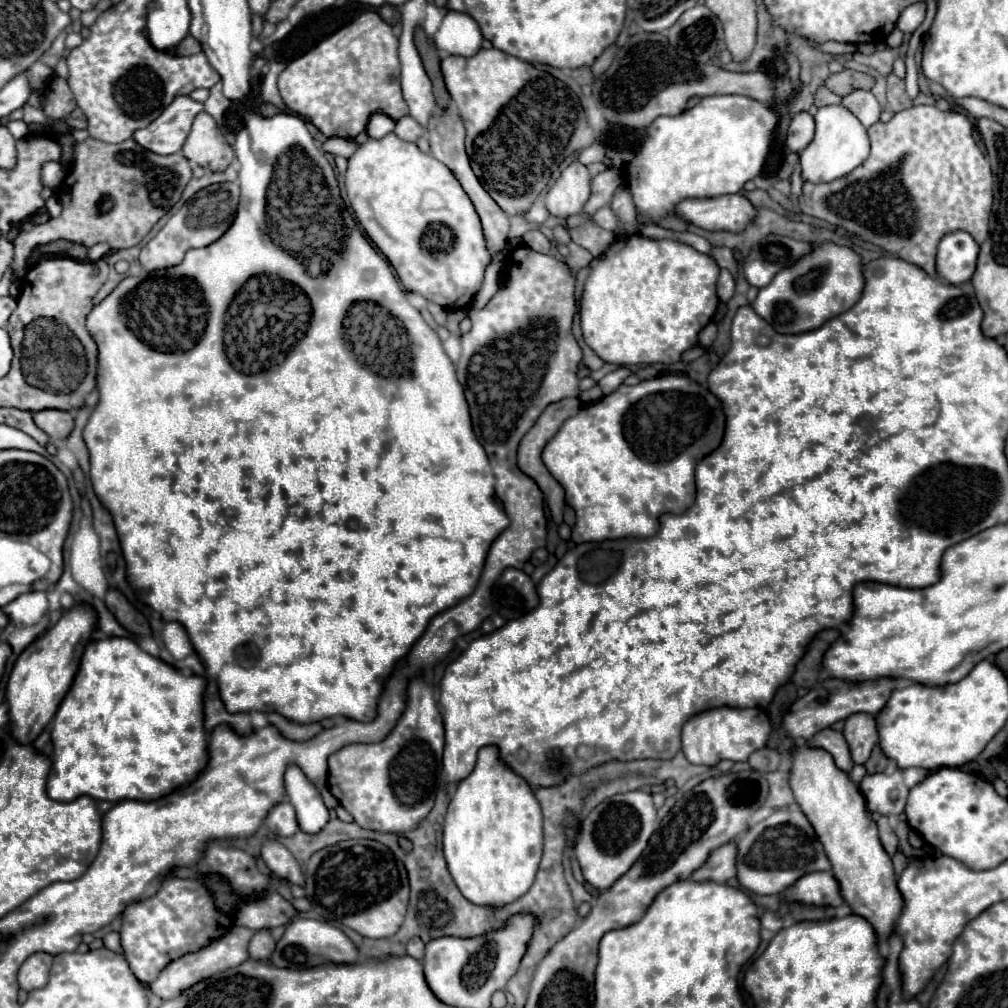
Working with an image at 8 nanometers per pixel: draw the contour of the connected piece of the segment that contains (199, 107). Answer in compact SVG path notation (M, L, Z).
M176 96L174 102L146 128L134 132L134 140L156 154L176 154L190 134L192 120L204 110L202 102L190 96Z

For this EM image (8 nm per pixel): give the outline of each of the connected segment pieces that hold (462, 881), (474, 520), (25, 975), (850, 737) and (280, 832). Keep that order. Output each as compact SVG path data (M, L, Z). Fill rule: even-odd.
M496 746L478 752L476 768L458 782L444 820L444 856L460 892L480 906L502 906L532 886L542 856L542 812L528 782L500 760Z
M244 110L244 112L240 112L240 116L238 116L238 118L240 118L240 128L238 128L238 130L236 130L236 142L234 142L234 150L236 150L236 156L238 156L238 160L240 160L240 204L238 204L238 214L236 214L236 220L234 220L234 224L232 224L232 226L230 226L230 228L228 228L228 232L226 232L226 234L224 234L224 236L222 236L222 238L220 238L220 240L216 240L216 242L214 242L214 244L210 244L210 246L206 246L206 248L198 248L198 250L188 250L188 252L186 252L186 258L184 258L184 262L182 262L182 264L178 264L178 266L174 266L174 268L170 268L170 270L158 270L158 272L152 272L152 274L148 274L148 276L146 276L146 278L133 278L133 277L131 277L131 285L130 285L130 286L129 286L129 287L128 287L128 278L126 278L126 280L124 280L124 282L120 282L120 284L118 284L118 288L116 288L116 290L114 290L114 292L112 292L112 294L110 294L110 296L106 296L106 298L104 298L104 300L102 300L102 302L100 302L100 304L98 304L98 306L94 306L94 310L92 310L92 312L90 312L90 314L88 314L88 320L86 320L86 326L88 326L88 330L90 330L90 334L92 334L92 338L94 338L94 340L96 340L96 344L98 344L98 390L100 390L100 400L98 400L98 406L96 406L96 408L94 408L94 418L92 418L92 416L90 416L90 420L88 420L88 424L86 424L86 428L84 428L84 440L86 440L86 446L88 446L88 452L90 452L90 466L92 466L92 468L90 468L90 478L92 478L92 486L94 486L94 492L96 492L96 494L98 494L98 498L100 498L100 500L102 500L102 504L104 504L104 506L106 506L106 508L108 508L108 510L110 510L110 512L112 512L112 516L114 516L114 524L116 524L116 530L118 530L118 538L120 538L120 544L122 544L122 552L124 552L124 558L126 558L126 564L128 564L128 580L130 580L130 584L132 584L132 586L134 586L134 588L136 588L136 590L138 590L138 592L148 592L148 594L140 594L140 598L142 598L142 600L144 600L144 602L146 602L146 604L148 604L148 606L152 606L152 608L154 608L154 610L156 610L156 612L160 612L160 614L162 614L162 618L164 618L164 620L166 620L166 622L170 622L170 620L176 620L176 622L180 622L180 624L182 624L182 626L184 626L184 628L186 628L186 632L188 632L188 634L190 634L190 640L192 640L192 644L194 644L194 648L196 648L196 652L198 652L198 656L202 656L202 658L204 658L204 664L206 664L206 668L208 668L208 672L212 672L212 674L214 674L214 676L216 676L216 678L218 678L218 688L220 688L220 696L222 696L222 700L224 700L224 704L226 704L226 708L228 708L228 712L252 712L252 710L258 710L258 712L280 712L280 714L282 714L282 716L286 716L286 718L290 718L290 720L294 720L294 722L318 722L318 720L322 720L322 718L332 718L332 716L348 716L348 718L354 718L354 720L358 720L358 722L370 722L370 720L374 720L374 718L376 718L376 708L378 708L378 698L380 698L380 692L382 692L382 686L384 686L384 682L386 682L386 678L388 678L388 676L390 676L390 672L392 672L392 668L394 668L394 664L396 664L396 662L398 662L398 660L400 660L400 658L404 658L404 656L406 656L406 654L408 654L408 652L410 652L410 648L412 648L412 646L414 646L414 642L416 642L416 640L418 640L418 638L420 638L420 636L422 636L422 634L424 634L424 628L426 628L426 626L428 626L428 622L430 622L430 620L432 620L432 618L434 618L434 614L440 614L440 612L442 612L442 610L446 610L446 608L450 608L450 606L454 606L454 604L458 604L458 602L460 602L460 600L462 600L462 598L466 598L466 596L470 596L470 594L472 594L472 592L474 592L474 588L476 588L476 584L478 584L478 578L480 578L480 574L482 574L482 568L484 568L484 560L486 560L486 552L488 552L488 548L490 548L490 544L492 544L492 542L494 542L494 538L496 538L496 536L498 536L498 534L500 534L500 532L502 532L502 530L504 530L504 528L506 528L506 526L508 526L508 516L506 516L506 512L504 512L504 506L502 506L502 504L500 504L500 500L498 500L498 498L496 498L496 494L494 494L494 474L492 474L492 470L490 470L490 464L489 464L489 460L488 460L488 456L486 456L486 452L484 452L484 448L482 448L482 444L480 444L480 442L478 442L478 440L476 440L476 436L474 436L474 432L472 432L472 420L470 420L470 412L468 412L468 404L466 404L466 400L464 400L464 388L460 388L460 382L458 382L458 380L456 380L456 370L454 370L454 364L452 364L452 362L450 362L450 358L448 358L448 356L446 356L446 352L444 352L444 348L442 348L442 342L440 342L440 338L438 338L438 334L436 334L436 332L434 332L434 330L432 330L432 328L430 328L430 326L428 326L428 324L426 324L426 322L424 322L424 318L422 318L422 314L420 314L420 312L418 312L418 310L416 310L416 308L414 308L414 306L410 306L410 302L408 302L408 300L406 300L406 294L404 294L404 290L402 290L402 286L400 286L400 282L398 282L398 280L396 280L396 278L394 278L394 274L392 274L392 270L390 270L390 264L388 264L388 262L386 262L386 258L384 258L384 256L382 256L382 254L378 254L378 250L376 250L376 248L374 248L374 246L372 246L372 244L370 244L370 242L368 242L368 240L366 240L366 238L364 238L364 234L362 234L362 232L360 232L360 228L356 228L356 222L352 222L352 218L350 218L350 216L344 216L344 220L348 220L348 230L346 230L346 224L344 224L344 220L342 220L342 212L344 212L344 202L342 202L342 198L340 198L340 190L338 190L338 184L336 184L336 174L334 174L334 170L332 170L332 166L330 166L330 162L328 162L328 160L326 160L326 156L325 156L325 152L324 152L324 151L323 151L323 149L322 149L322 146L321 146L321 144L320 144L320 143L319 143L319 142L318 142L318 141L316 141L316 140L314 140L314 138L312 138L312 136L310 136L310 132L308 132L308 128L306 128L306 124L304 124L304 121L305 121L305 120L304 120L304 119L303 119L303 120L302 120L302 118L300 118L300 116L296 116L296 114L286 114L286 112L280 112L280 114L276 114L276 116L270 116L270 118L266 118L266 116L262 116L262 114L258 114L258 112L256 112L256 110ZM276 244L280 244L280 246L282 246L282 248L304 248L304 252L308 252L308 248L316 248L316 252L324 252L324 256L328 256L328 266L330 266L330 254L332 254L332 252L340 252L340 250L342 250L342 248L344 248L344 252L340 252L340 256L336 256L336 260L332 260L332 268L328 268L328 272L324 272L324 276L318 276L318 278L312 278L312 276L310 276L310 274L308 274L308 272L306 272L306 268L304 268L304 264L300 264L300 260L296 260L296 256L288 256L288 252L280 252L280 248L276 248ZM260 274L266 274L266 275L276 275L276 276L278 276L278 277L280 277L280 278L281 278L281 279L282 279L282 280L280 280L280 300L276 300L276 302L278 302L278 304L276 304L276 306L278 306L278 308L264 308L264 304L256 304L256 308L252 308L252 312L244 312L244 308L228 308L228 300L232 300L232 296L234 296L234 294L236 294L236 288L240 288L240 284L244 284L244 280L248 280L248 276L258 276L258 275L260 275ZM284 280L296 280L296 284L300 284L300 288L304 288L304 292L308 292L308 298L310 298L310 300L304 300L304 296L300 296L300 292L296 292L296 288L284 288ZM304 304L312 304L312 318L310 318L310 328L308 328L308 332L306 332L306 336L304 336L304 338L302 338L302 340L300 340L300 342L298 342L298 344L296 344L296 346L294 346L294 348L292 348L292 344L294 344L294 328L290 328L290 326L294 326L294 322L300 322L300 318L294 318L294 316L288 316L288 314L286 314L286 322L284 322L284 324L282 324L282 330L280 330L280 326L278 326L278 334L274 334L274 322L280 322L280 318L276 318L276 316L282 316L282 312L284 312L284 306L304 306ZM224 314L240 314L240 316L242 316L242 320L244 320L244 328L240 328L240 332L244 332L244 340L246 340L246 342L252 342L252 358L250 358L250 360L244 360L244 358L240 358L240 360L238 360L238 368L240 368L240 372L238 372L238 370L236 370L236 368L234 368L234 366L232 366L232 364L230 364L230 362L228 362L228 358L226 358L226 350L224 350L224 340L222 340L222 338L224 338ZM394 316L396 316L396 318L398 318L398 320L400 320L400 322L402 322L402 326L404 326L404 328L406 328L406 332L408 332L408 340L410 340L410 364L412 364L412 372L410 372L410 374L408 374L408 376L390 376L390 374L396 374L396 372L402 372L402 370L404 370L404 368L406 368L406 370L408 370L408 358L406 358L406 350L404 350L404 344L402 344L402 336L400 336L400 334L396 334L396 332L402 332L402 328L400 328L400 324L398 324L398 320L396 320L396 318L394 318ZM342 320L344 320L344 324L346 324L346 340L348 340L348 344L350 344L350 348L352 348L352 350L354 350L354 352L352 352L352 350L350 350L350 348L348 348L348 346L346 346L346 340L344 340L344 336L342 336Z
M36 952L36 954L28 956L28 960L18 970L20 988L26 992L44 988L44 984L48 982L50 966L52 966L52 956L46 952Z
M852 714L846 718L844 738L850 744L852 758L856 764L864 764L870 758L872 748L878 744L876 718L872 714Z
M280 802L276 804L268 818L264 820L264 824L276 834L276 836L294 836L298 830L298 822L296 822L296 814L290 802Z

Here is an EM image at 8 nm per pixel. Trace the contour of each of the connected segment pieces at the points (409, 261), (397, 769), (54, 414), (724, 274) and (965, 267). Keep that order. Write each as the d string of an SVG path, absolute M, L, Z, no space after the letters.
M394 132L380 140L368 138L348 158L346 194L356 220L380 252L390 260L406 290L422 294L426 300L448 310L470 306L482 286L484 270L492 256L484 244L484 232L480 228L480 218L476 216L474 204L464 188L460 188L460 182L452 176L448 166L440 164L440 160L432 154L422 152L414 142L400 140Z
M414 678L408 684L408 706L396 728L376 744L348 744L330 756L328 788L340 806L352 814L354 822L364 830L376 832L410 832L422 824L434 806L436 792L442 774L442 750L444 750L444 724L436 708L432 688Z
M46 408L44 412L34 414L34 422L38 428L42 428L50 438L66 438L74 428L74 418L66 410L54 410Z
M720 270L720 278L718 278L718 296L722 302L728 302L734 294L734 278L728 270Z
M950 232L948 236L944 236L944 240L940 240L938 244L936 258L940 278L954 286L970 280L976 270L978 250L980 246L976 244L976 240L972 240L972 236L968 236L968 232Z

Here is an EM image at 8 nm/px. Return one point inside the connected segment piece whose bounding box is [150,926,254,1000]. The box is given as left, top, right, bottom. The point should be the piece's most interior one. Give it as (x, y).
(231, 949)

